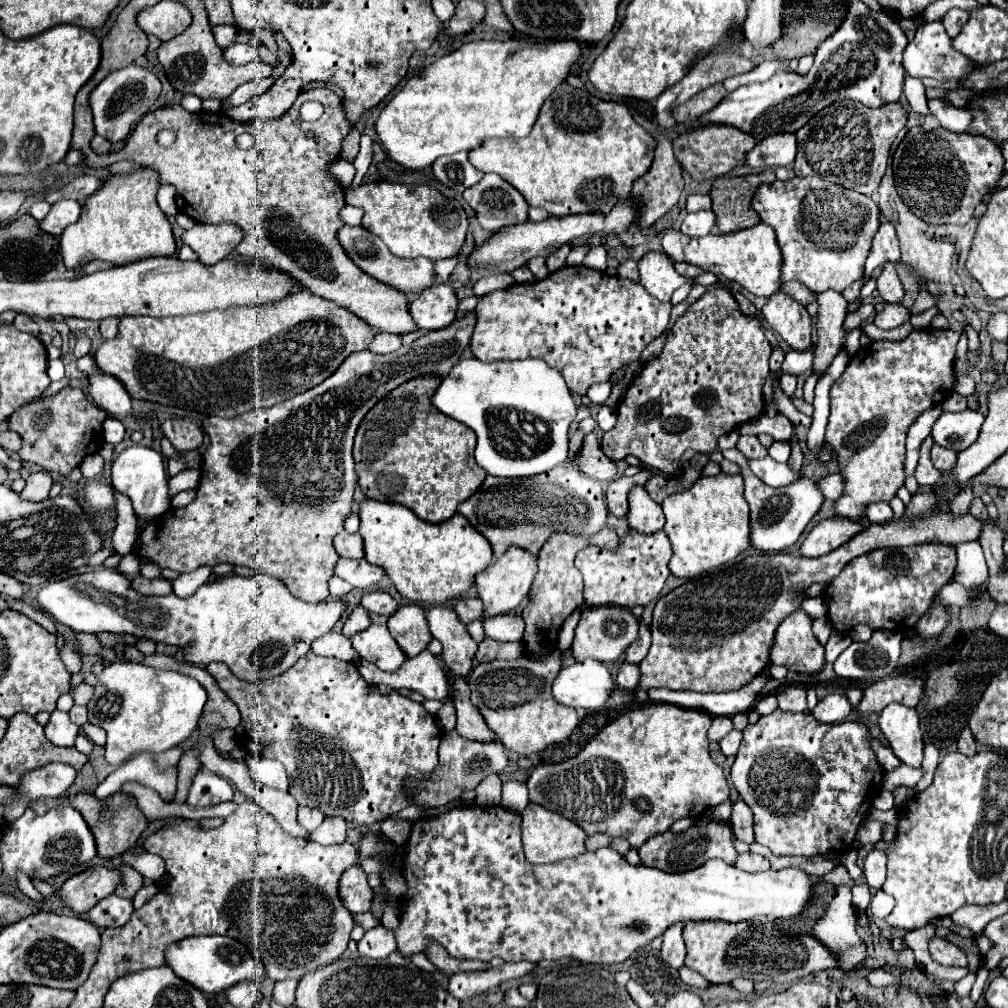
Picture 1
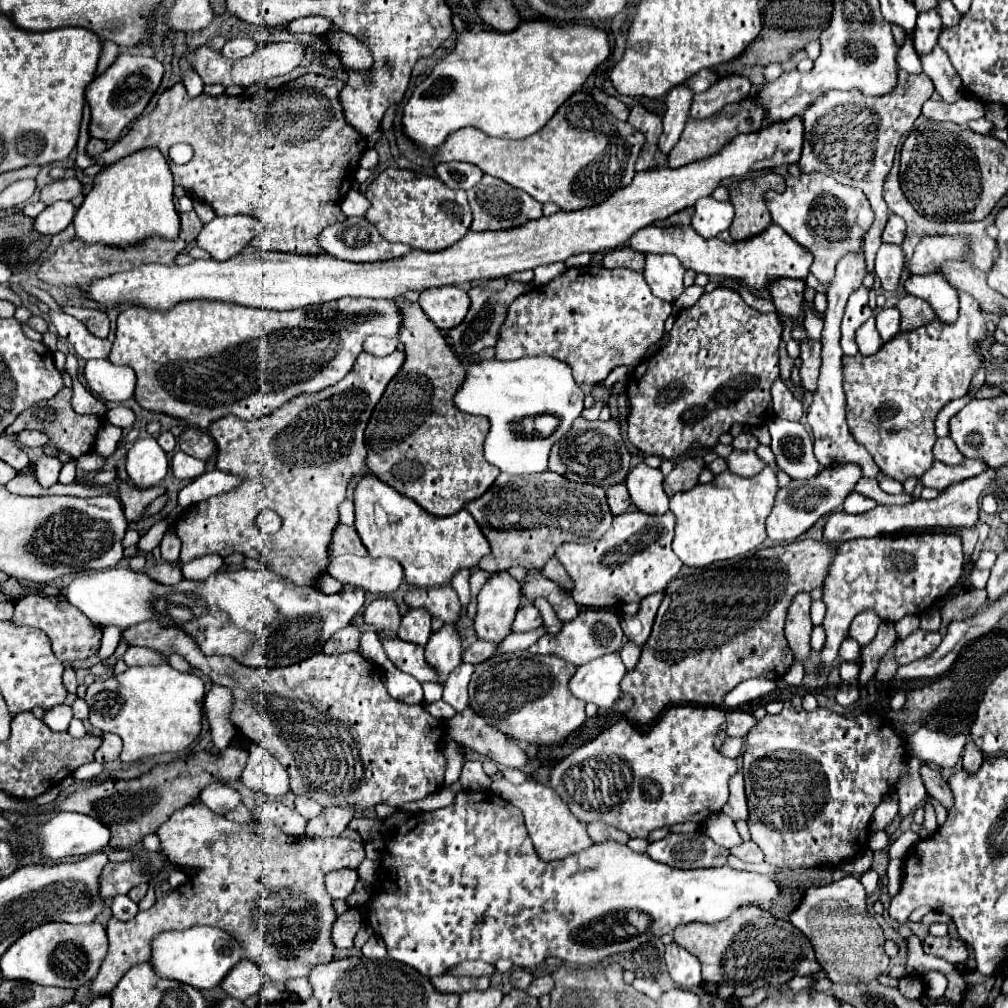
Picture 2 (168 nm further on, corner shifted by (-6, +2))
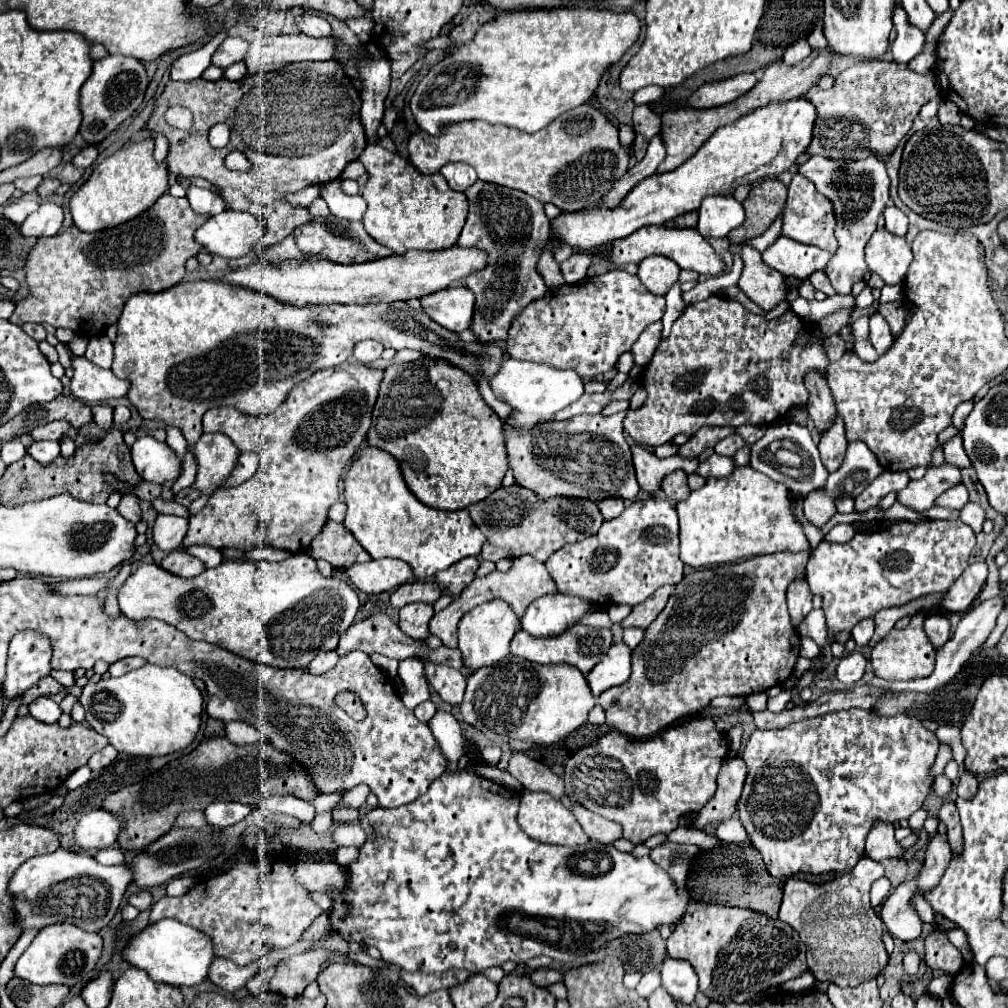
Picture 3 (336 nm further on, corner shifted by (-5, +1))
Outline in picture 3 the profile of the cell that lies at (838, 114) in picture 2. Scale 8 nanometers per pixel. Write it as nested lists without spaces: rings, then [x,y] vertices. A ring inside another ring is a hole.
[[[856,63],[834,79],[832,89],[824,91],[810,87],[804,95],[806,101],[814,103],[816,107],[814,137],[806,153],[810,157],[826,155],[826,159],[838,159],[840,163],[866,159],[866,155],[886,159],[912,129],[920,107],[940,93],[942,89],[938,87],[936,75],[916,75],[904,63]]]

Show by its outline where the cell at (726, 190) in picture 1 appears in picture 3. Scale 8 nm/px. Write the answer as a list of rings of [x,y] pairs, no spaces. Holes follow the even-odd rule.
[[[764,179],[762,183],[754,183],[750,195],[742,203],[746,211],[746,221],[730,231],[730,243],[740,245],[748,239],[762,235],[782,213],[786,195],[788,189],[780,179]]]

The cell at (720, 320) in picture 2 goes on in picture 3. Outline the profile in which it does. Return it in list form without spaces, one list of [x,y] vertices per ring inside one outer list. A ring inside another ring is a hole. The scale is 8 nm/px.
[[[722,295],[688,305],[640,375],[648,397],[640,409],[626,415],[626,433],[638,445],[656,447],[680,433],[692,437],[704,425],[774,423],[788,409],[806,403],[804,373],[808,369],[826,371],[830,363],[822,351],[822,341],[806,347],[810,331],[802,337],[802,329],[802,319],[792,311],[766,321]]]

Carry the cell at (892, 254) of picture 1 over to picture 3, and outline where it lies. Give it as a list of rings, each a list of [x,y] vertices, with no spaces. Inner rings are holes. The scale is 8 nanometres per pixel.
[[[894,205],[886,207],[884,209],[884,219],[886,219],[886,229],[890,233],[900,235],[900,237],[906,235],[906,231],[908,231],[908,217],[900,209],[896,209]]]

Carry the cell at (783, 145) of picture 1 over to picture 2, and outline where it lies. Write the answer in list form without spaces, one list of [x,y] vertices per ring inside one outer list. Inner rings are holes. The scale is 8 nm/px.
[[[793,116],[785,122],[773,122],[771,126],[761,128],[759,132],[749,132],[749,134],[739,134],[735,136],[729,144],[725,144],[717,154],[691,162],[691,166],[681,166],[681,168],[657,168],[657,170],[647,170],[647,172],[635,172],[635,178],[631,182],[631,186],[625,186],[623,190],[617,190],[615,194],[611,194],[611,198],[607,198],[605,202],[601,202],[599,206],[591,206],[587,210],[575,210],[575,212],[555,212],[549,218],[539,218],[539,220],[531,220],[515,230],[503,230],[503,232],[467,232],[457,244],[453,244],[451,248],[445,248],[441,252],[421,252],[421,250],[411,250],[409,254],[405,254],[403,258],[391,258],[391,260],[381,260],[381,262],[345,262],[339,260],[327,252],[323,254],[287,254],[287,252],[263,252],[257,250],[253,254],[237,254],[229,260],[217,262],[213,258],[209,260],[193,260],[187,266],[163,266],[163,264],[143,264],[137,266],[133,270],[127,272],[119,272],[113,274],[109,278],[101,278],[91,282],[89,290],[83,292],[81,296],[99,304],[121,304],[121,302],[133,302],[133,304],[141,304],[153,310],[167,310],[179,302],[185,300],[223,300],[223,302],[235,302],[241,306],[259,306],[259,308],[269,308],[269,310],[295,310],[295,308],[305,308],[305,306],[315,306],[315,304],[323,304],[323,302],[331,302],[331,300],[339,300],[345,296],[367,296],[367,298],[397,298],[407,290],[429,290],[429,288],[437,288],[437,286],[449,286],[449,284],[463,284],[463,282],[473,282],[473,280],[489,280],[489,278],[501,278],[501,276],[509,276],[513,272],[521,272],[521,270],[533,270],[541,264],[551,264],[551,262],[563,262],[569,256],[581,254],[581,252],[607,252],[613,250],[617,246],[623,246],[633,232],[657,222],[657,220],[665,220],[671,214],[685,210],[689,206],[693,206],[699,198],[703,196],[711,196],[713,190],[727,178],[741,178],[751,170],[765,170],[765,168],[777,168],[777,166],[789,166],[799,162],[801,156],[801,146],[803,146],[803,118],[801,116]]]

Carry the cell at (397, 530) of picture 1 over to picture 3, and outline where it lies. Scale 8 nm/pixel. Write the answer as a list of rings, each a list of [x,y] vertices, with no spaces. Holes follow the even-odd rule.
[[[366,447],[358,461],[352,463],[346,481],[344,481],[344,499],[348,505],[348,513],[344,519],[344,525],[348,531],[358,539],[358,543],[370,553],[372,559],[384,559],[394,557],[408,563],[414,571],[416,579],[432,579],[438,571],[448,569],[450,565],[458,563],[464,557],[476,557],[484,545],[482,531],[474,525],[474,521],[468,515],[468,509],[460,511],[438,511],[430,509],[424,503],[420,503],[406,487],[400,475],[400,465],[396,459],[376,447]]]

